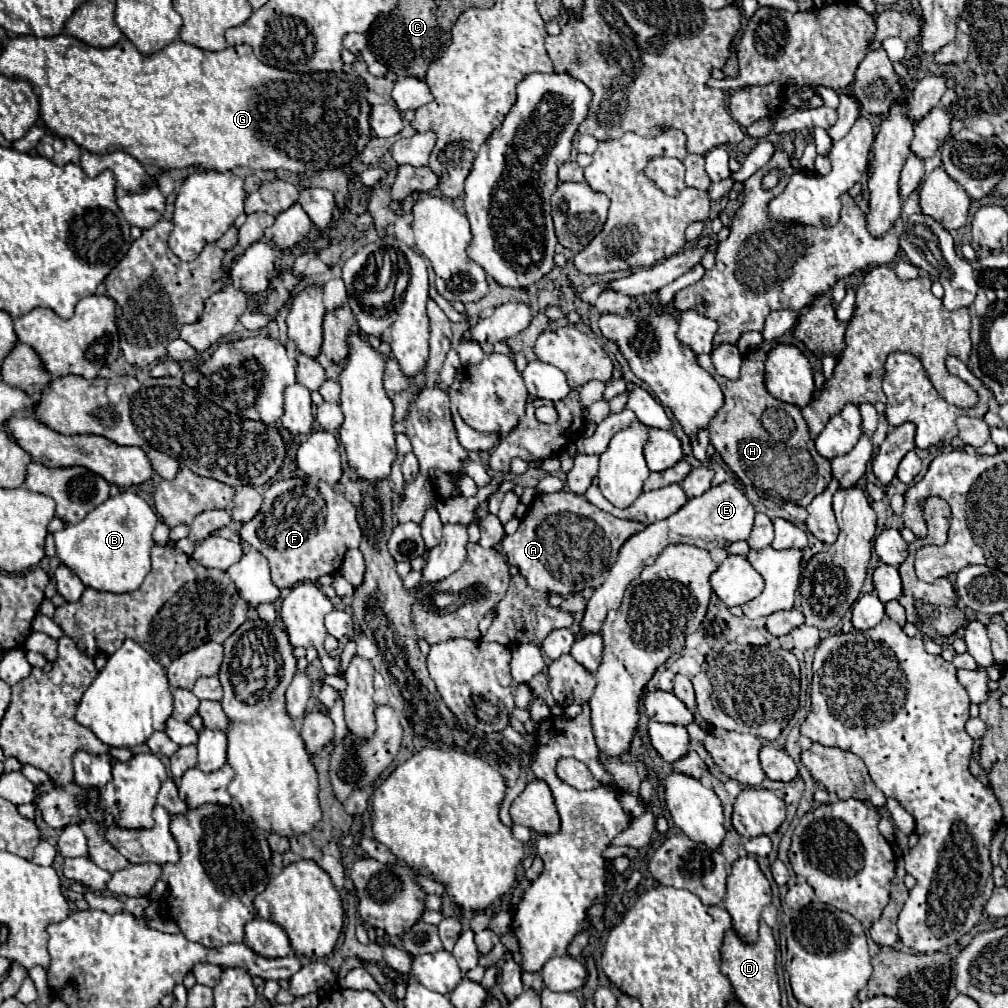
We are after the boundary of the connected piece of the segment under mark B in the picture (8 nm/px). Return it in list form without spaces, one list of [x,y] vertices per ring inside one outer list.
[[[120,492],[88,512],[82,522],[68,524],[56,532],[56,556],[84,586],[114,594],[134,592],[150,572],[150,550],[154,546],[152,532],[156,524],[158,516],[144,498],[134,492]]]

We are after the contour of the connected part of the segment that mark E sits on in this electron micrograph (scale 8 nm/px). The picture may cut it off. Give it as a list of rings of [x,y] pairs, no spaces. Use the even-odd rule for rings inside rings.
[[[720,484],[720,486],[712,486],[702,496],[688,500],[672,516],[668,516],[664,520],[658,520],[658,522],[646,526],[642,532],[630,536],[624,542],[624,546],[620,548],[618,560],[614,562],[606,582],[600,588],[594,590],[594,596],[590,598],[586,610],[584,610],[584,616],[580,620],[578,636],[600,632],[608,610],[620,606],[626,586],[634,578],[640,576],[644,566],[654,564],[656,558],[660,556],[660,552],[666,546],[670,546],[670,544],[694,544],[694,546],[698,546],[702,550],[708,550],[708,552],[716,550],[716,548],[726,548],[728,544],[732,544],[736,540],[748,540],[754,516],[756,516],[756,512],[754,512],[752,504],[748,502],[748,498],[734,484]]]

